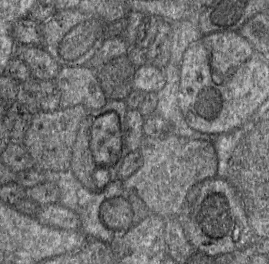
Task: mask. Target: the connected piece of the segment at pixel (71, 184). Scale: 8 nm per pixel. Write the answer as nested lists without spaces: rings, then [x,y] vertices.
[[[42,171],[44,180],[54,183],[60,192],[58,203],[75,212],[81,221],[80,230],[88,239],[110,244],[118,233],[107,228],[100,218],[100,206],[108,199],[126,195],[122,181],[116,179],[101,192],[91,192],[72,171]]]

